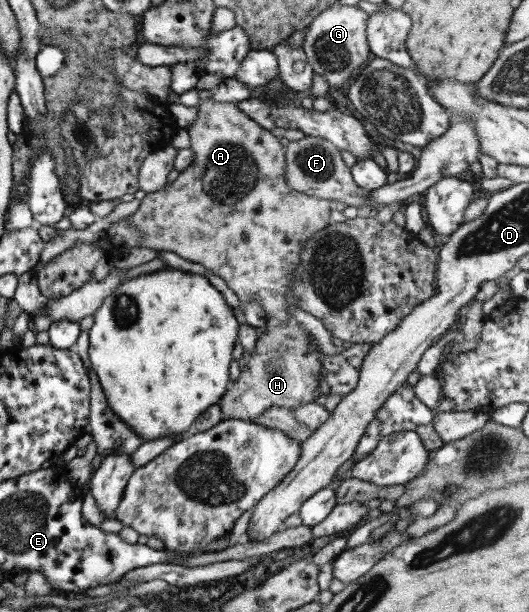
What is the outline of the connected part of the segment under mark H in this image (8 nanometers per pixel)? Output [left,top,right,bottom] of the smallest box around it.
[218,320,323,421]

